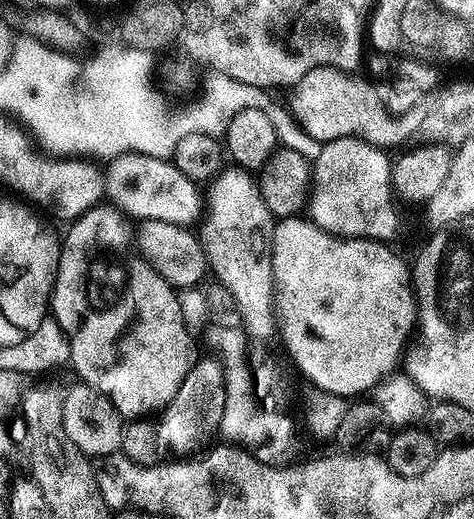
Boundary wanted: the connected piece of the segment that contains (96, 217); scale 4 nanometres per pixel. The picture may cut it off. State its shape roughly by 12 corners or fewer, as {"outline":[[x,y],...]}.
{"outline":[[135,224],[68,225],[51,316],[122,418],[168,409],[195,353]]}

